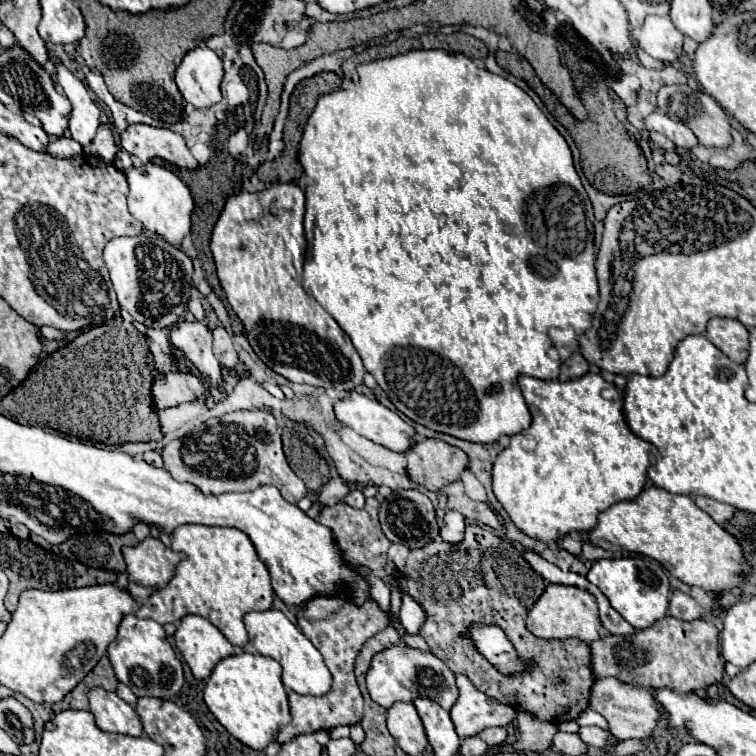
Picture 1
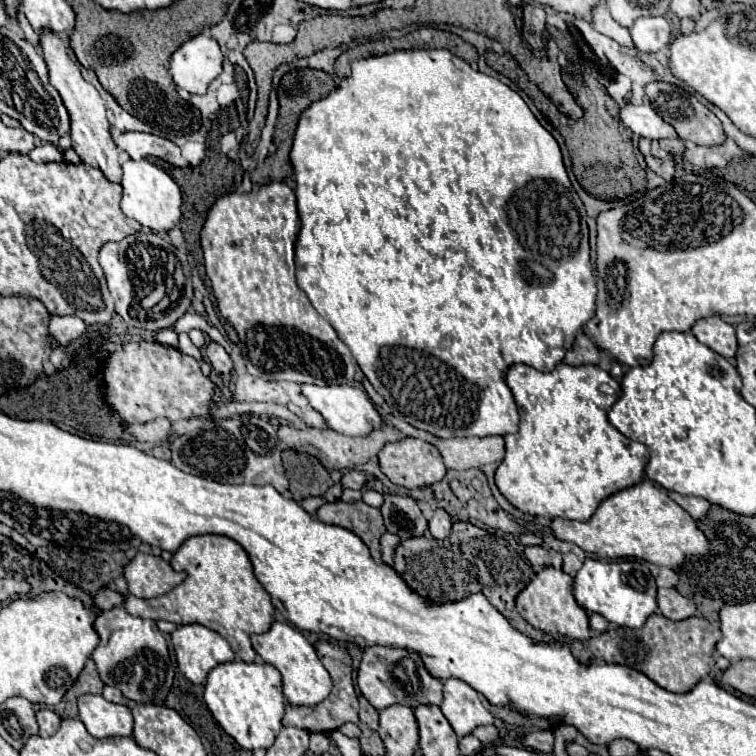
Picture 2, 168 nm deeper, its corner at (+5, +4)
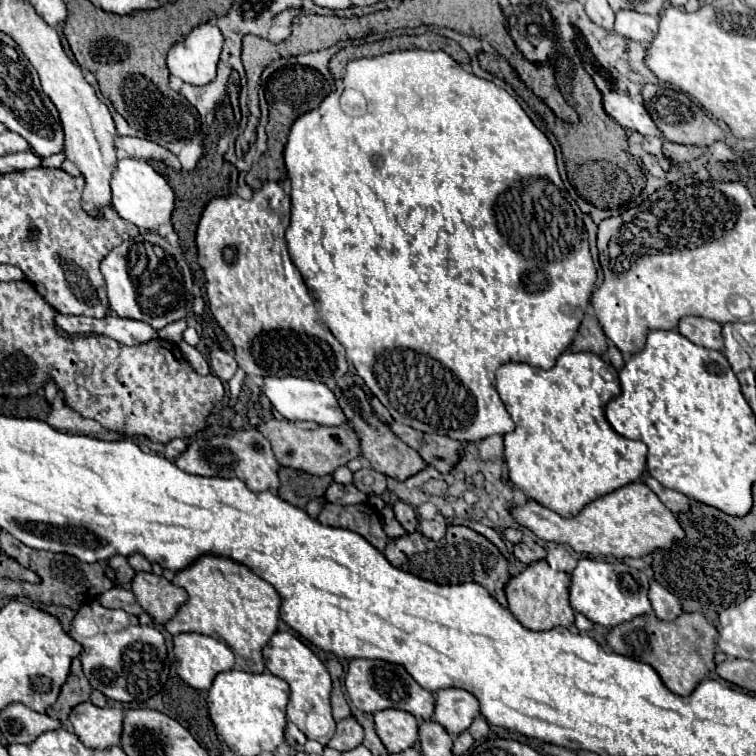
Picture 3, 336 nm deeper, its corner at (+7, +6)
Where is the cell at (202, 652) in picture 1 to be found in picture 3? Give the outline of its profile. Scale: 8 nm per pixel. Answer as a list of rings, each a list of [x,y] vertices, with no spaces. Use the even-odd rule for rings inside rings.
[[[182,632],[174,636],[176,674],[196,690],[206,690],[218,672],[234,668],[232,650],[218,638]]]

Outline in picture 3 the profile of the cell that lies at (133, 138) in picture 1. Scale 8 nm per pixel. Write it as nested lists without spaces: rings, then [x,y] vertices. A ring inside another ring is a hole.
[[[116,136],[114,138],[116,148],[124,150],[130,158],[142,158],[142,160],[162,160],[168,166],[180,170],[180,160],[160,144],[152,140],[142,140],[142,138],[132,138],[132,136]]]

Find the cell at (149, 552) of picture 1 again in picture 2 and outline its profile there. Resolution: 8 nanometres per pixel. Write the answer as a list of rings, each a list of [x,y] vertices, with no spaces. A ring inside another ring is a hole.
[[[136,554],[136,558],[124,568],[130,594],[138,598],[158,598],[180,584],[186,574],[174,572],[168,562],[152,554]]]

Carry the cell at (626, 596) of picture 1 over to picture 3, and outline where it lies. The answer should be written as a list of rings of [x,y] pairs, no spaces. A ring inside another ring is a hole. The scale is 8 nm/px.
[[[582,558],[572,572],[570,606],[574,612],[584,614],[592,622],[614,628],[640,614],[650,614],[652,604],[648,600],[648,578],[642,570],[630,568],[624,562],[606,562],[598,558]]]

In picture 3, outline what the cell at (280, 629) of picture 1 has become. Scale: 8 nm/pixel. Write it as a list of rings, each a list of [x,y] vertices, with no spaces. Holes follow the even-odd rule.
[[[276,632],[262,648],[262,654],[266,668],[274,676],[286,680],[290,686],[290,700],[286,706],[288,720],[294,722],[310,740],[316,740],[322,746],[326,746],[336,732],[336,722],[330,712],[332,680],[322,660],[300,638],[296,638],[290,632]]]

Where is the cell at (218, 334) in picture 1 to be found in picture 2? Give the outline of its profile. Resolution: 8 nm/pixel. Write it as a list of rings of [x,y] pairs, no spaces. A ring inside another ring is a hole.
[[[208,342],[208,346],[206,346],[206,356],[208,356],[208,360],[210,360],[210,364],[212,364],[212,368],[214,368],[216,372],[220,372],[220,374],[230,374],[230,372],[234,370],[232,358],[230,358],[228,352],[226,352],[220,344],[216,344],[216,342]]]

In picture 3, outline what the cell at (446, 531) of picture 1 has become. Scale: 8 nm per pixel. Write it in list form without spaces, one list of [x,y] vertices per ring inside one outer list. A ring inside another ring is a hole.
[[[436,514],[434,520],[420,520],[418,530],[432,540],[440,540],[444,538],[444,532],[446,532],[446,520],[442,514]]]

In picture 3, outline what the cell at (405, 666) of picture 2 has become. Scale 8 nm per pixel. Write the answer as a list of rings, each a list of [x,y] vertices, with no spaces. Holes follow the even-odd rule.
[[[354,658],[354,660],[350,660],[344,684],[346,684],[346,692],[352,700],[352,704],[366,714],[374,714],[374,712],[386,710],[386,708],[406,710],[422,720],[432,718],[432,714],[434,714],[434,694],[430,690],[424,690],[422,686],[418,686],[416,680],[410,678],[408,672],[404,670],[404,666],[400,666],[400,664],[392,664],[392,662],[384,662],[384,660]]]

